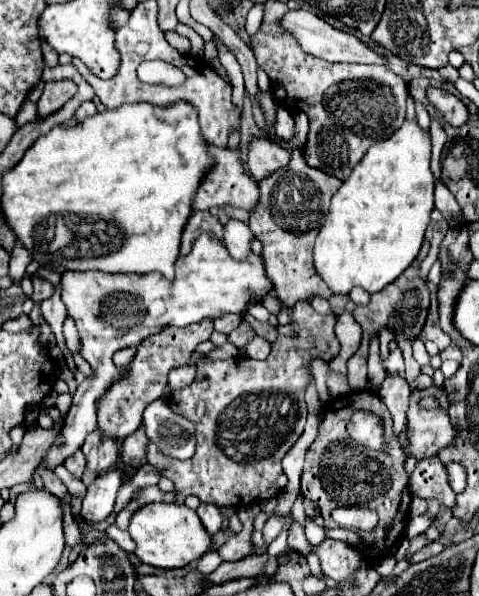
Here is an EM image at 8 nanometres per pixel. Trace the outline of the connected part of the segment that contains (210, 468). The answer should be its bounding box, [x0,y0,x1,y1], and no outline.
[147,301,339,507]

